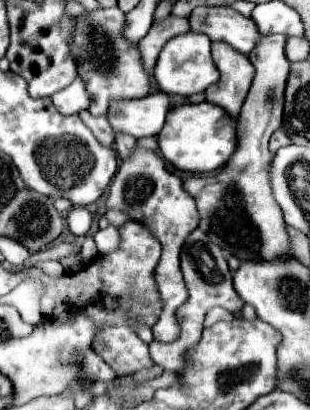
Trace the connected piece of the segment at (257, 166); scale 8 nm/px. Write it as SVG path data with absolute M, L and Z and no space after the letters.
M266 35L248 55L256 73L238 115L238 151L234 151L234 155L228 159L228 163L218 175L192 175L184 179L184 187L196 199L200 211L200 229L206 231L210 241L222 247L228 255L246 261L286 261L290 257L294 259L282 211L272 195L272 155L268 151L270 135L282 125L284 87L290 69L290 61L284 55L284 43L286 35Z

